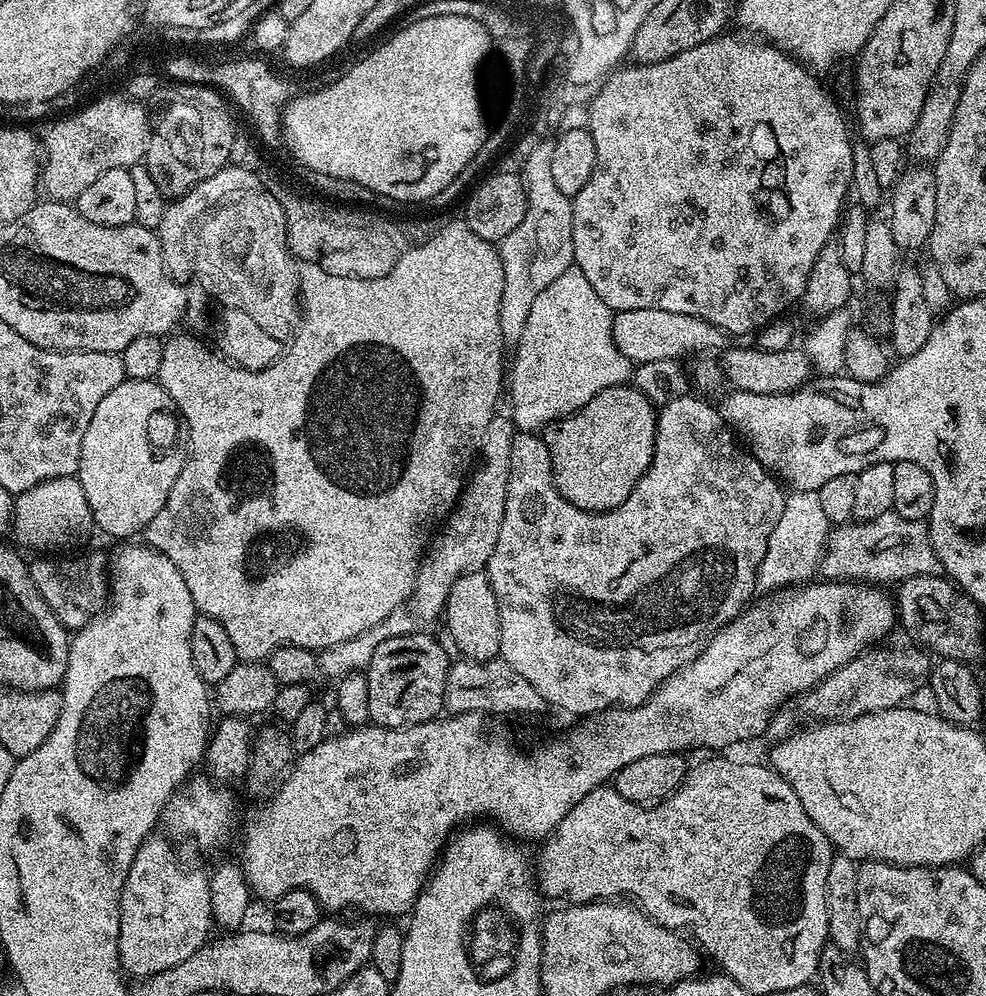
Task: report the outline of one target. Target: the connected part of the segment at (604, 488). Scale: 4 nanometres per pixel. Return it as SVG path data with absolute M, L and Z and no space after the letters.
M619 384L590 398L590 402L572 416L563 416L561 420L547 424L542 430L542 439L550 454L552 477L562 498L587 512L608 512L626 502L636 483L648 473L654 458L657 415L657 405L648 400L646 394L635 386Z

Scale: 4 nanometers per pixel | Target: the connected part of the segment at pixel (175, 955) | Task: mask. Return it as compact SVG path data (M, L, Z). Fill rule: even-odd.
M159 834L144 841L130 866L130 874L126 874L120 903L118 950L123 971L129 977L132 975L132 978L143 978L162 970L170 970L172 966L178 966L178 962L186 962L190 954L209 943L208 931L214 928L209 879L207 871L203 872L202 869L187 864L178 853L171 852L167 842Z

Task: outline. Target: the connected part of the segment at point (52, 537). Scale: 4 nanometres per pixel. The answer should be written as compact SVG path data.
M76 476L54 478L19 493L15 497L15 512L11 531L16 534L15 543L33 548L36 554L44 554L47 548L72 548L94 532L92 511L82 494L82 486Z

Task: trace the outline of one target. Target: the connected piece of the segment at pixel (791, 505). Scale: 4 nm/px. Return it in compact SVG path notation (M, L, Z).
M792 492L785 499L782 518L778 518L774 534L770 534L768 553L756 571L757 585L761 589L783 590L811 581L817 575L829 535L830 525L822 510L822 502L818 502L818 492Z

